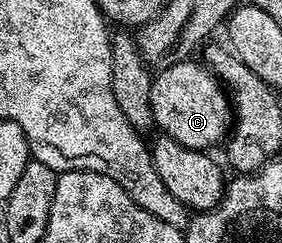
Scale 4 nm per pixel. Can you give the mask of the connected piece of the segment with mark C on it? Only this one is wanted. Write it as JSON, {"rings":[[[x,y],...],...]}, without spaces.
{"rings":[[[180,61],[162,68],[151,81],[151,108],[155,127],[173,141],[194,151],[207,151],[214,143],[222,144],[228,138],[233,123],[233,103],[222,83],[211,74],[202,62]]]}

